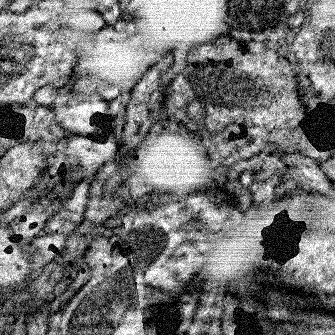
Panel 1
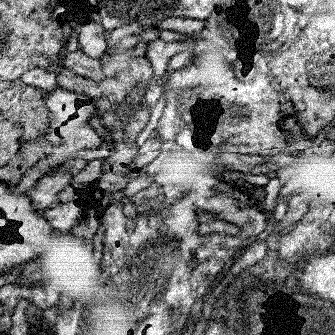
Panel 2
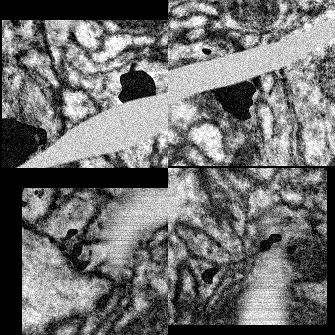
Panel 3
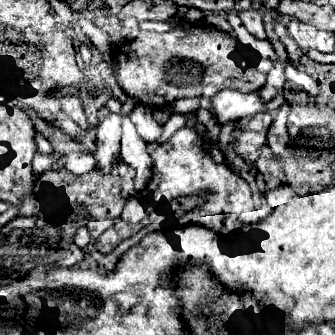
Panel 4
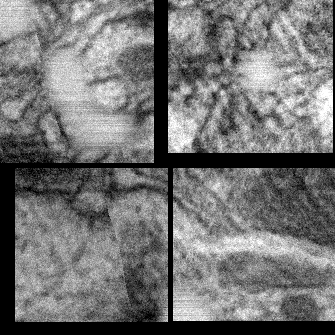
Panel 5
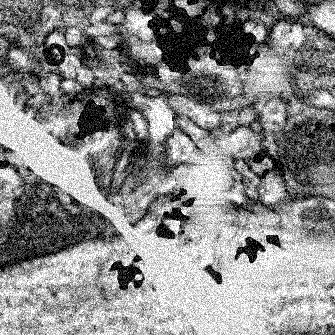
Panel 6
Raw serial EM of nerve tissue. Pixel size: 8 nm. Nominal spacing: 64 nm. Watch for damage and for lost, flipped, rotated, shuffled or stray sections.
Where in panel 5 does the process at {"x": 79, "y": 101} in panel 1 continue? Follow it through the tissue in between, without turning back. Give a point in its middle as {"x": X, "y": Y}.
{"x": 111, "y": 95}

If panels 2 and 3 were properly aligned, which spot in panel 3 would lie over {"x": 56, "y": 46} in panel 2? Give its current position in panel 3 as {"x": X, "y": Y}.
{"x": 42, "y": 24}

